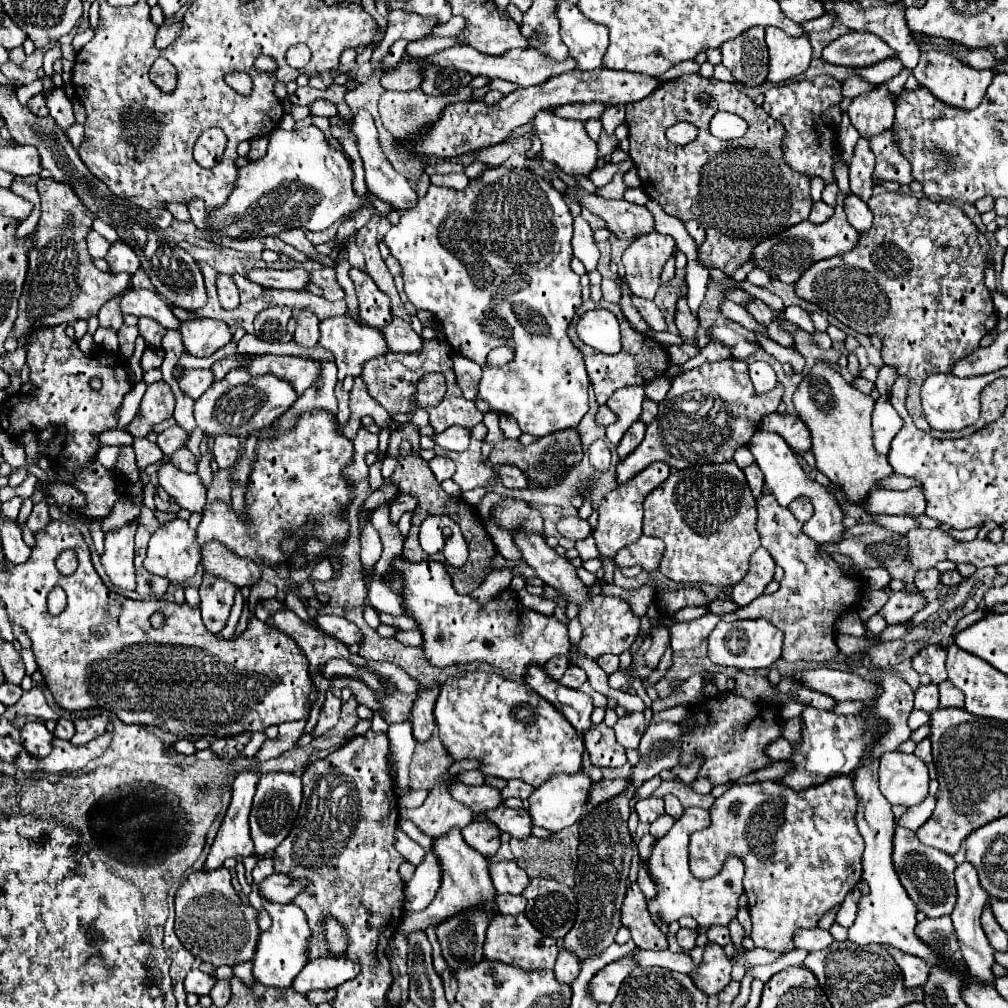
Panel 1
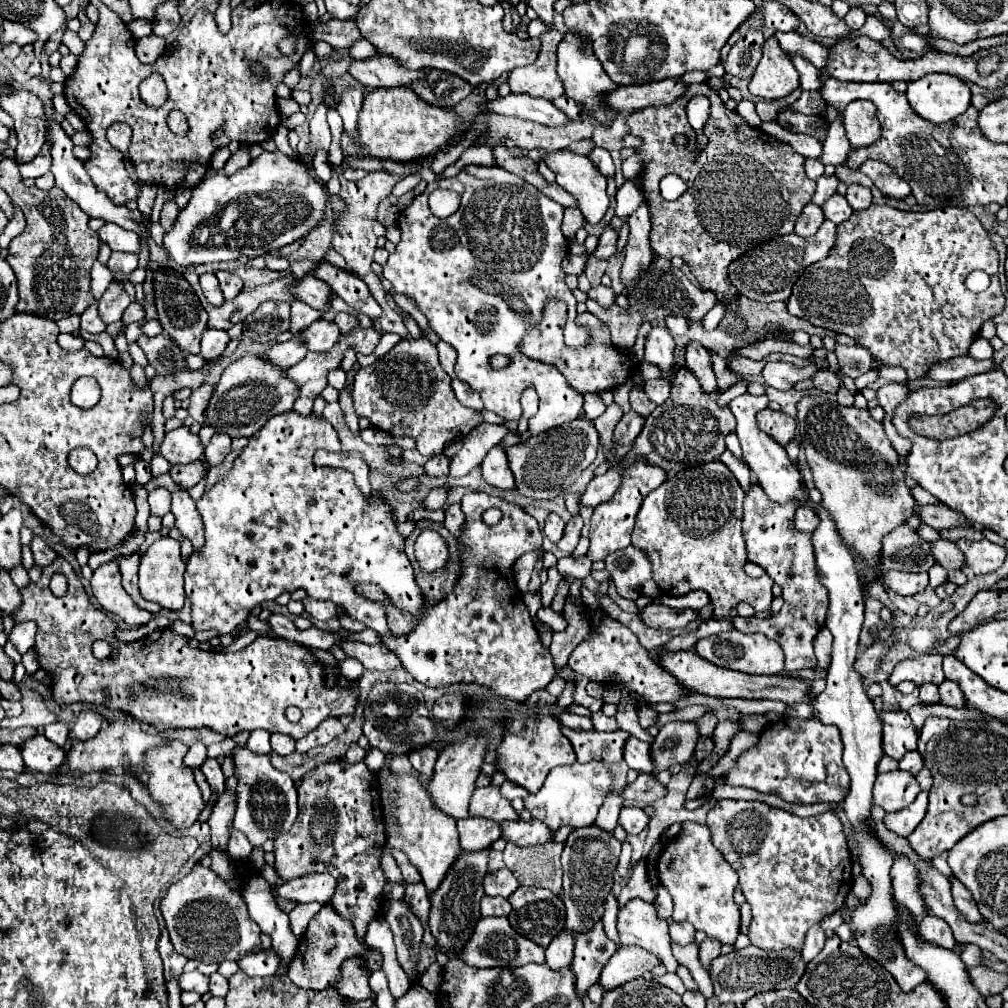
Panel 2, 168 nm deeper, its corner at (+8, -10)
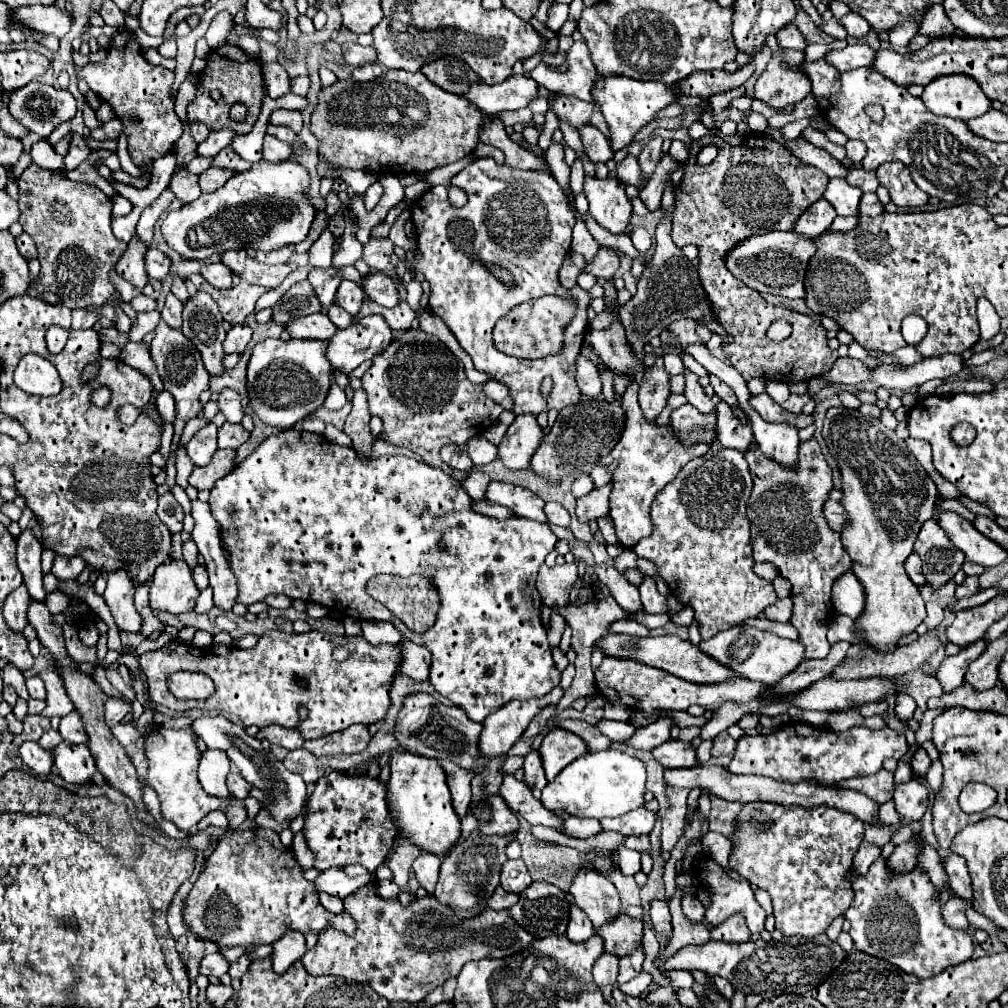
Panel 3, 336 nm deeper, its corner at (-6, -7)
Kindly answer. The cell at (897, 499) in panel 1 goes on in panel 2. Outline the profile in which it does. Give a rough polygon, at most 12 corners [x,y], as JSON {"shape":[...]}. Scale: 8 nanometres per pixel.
{"shape":[[943,504],[915,506],[913,514],[931,528],[955,528],[965,524]]}

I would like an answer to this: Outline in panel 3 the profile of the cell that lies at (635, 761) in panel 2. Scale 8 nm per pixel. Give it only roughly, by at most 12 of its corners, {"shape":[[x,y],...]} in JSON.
{"shape":[[667,741],[653,749],[655,759],[673,767],[695,767],[691,743]]}

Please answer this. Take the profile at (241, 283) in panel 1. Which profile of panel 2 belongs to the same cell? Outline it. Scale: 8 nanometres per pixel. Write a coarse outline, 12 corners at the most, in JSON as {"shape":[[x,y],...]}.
{"shape":[[217,272],[225,300],[243,290],[241,278],[231,272]]}

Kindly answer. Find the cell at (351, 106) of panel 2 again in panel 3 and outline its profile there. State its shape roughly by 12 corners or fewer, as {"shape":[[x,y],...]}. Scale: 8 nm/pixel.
{"shape":[[377,61],[355,67],[355,81],[371,81],[383,73]]}

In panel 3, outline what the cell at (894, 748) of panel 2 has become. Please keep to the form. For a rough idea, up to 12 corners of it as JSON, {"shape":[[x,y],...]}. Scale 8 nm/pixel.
{"shape":[[899,763],[895,771],[895,785],[907,783],[913,779],[911,767]]}

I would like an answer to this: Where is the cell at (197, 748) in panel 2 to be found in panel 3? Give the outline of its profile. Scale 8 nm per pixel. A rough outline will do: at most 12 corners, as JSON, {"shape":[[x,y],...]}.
{"shape":[[207,749],[199,781],[215,797],[227,797],[229,757]]}

